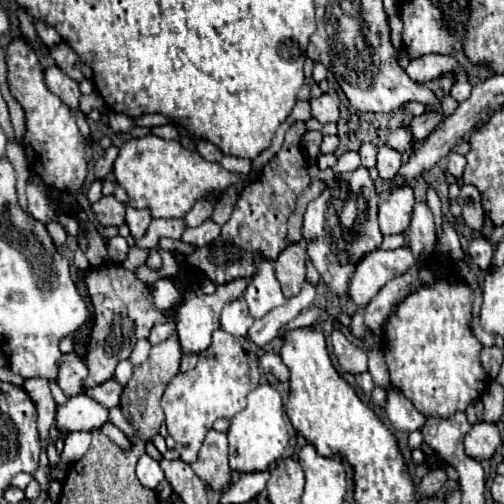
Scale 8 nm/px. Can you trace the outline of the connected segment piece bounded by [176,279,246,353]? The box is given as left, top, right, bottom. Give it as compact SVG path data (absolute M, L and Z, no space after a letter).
M236 279L236 281L230 281L230 283L218 285L212 295L196 295L196 297L184 299L178 305L178 309L176 309L176 335L178 335L180 347L182 347L184 353L202 353L204 349L208 349L212 333L220 327L218 319L220 319L222 305L242 297L244 289L246 289L246 281L244 279Z

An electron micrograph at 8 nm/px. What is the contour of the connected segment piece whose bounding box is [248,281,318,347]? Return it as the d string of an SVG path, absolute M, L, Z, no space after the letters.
M304 281L304 285L302 285L302 289L300 289L298 295L290 297L284 305L272 309L264 317L256 319L254 325L252 325L252 329L248 331L248 337L258 347L264 347L266 343L270 343L276 337L276 333L278 333L278 329L282 325L290 323L302 309L308 309L312 305L312 301L316 297L316 291L318 291L316 285L312 285L310 281Z

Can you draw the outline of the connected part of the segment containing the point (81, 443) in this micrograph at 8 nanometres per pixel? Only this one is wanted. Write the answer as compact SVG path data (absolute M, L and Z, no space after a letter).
M78 431L78 433L66 435L66 439L64 439L64 449L62 449L62 453L60 453L62 463L68 463L68 465L70 465L70 463L78 461L78 459L88 451L90 439L92 439L92 435L90 435L88 431Z

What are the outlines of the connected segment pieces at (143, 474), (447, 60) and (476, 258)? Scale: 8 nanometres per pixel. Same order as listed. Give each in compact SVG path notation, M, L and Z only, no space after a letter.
M150 455L140 457L136 473L138 473L140 483L148 489L156 489L160 485L160 481L164 481L164 471L160 469L158 461L154 461Z
M430 53L430 55L424 55L424 57L412 59L406 67L406 73L416 83L428 83L432 79L438 79L442 73L444 75L452 73L456 65L458 65L456 59L450 57L450 55Z
M478 237L478 239L472 239L468 243L468 249L466 249L470 261L474 265L478 265L480 269L488 269L490 263L492 263L492 243L486 239L486 237Z

